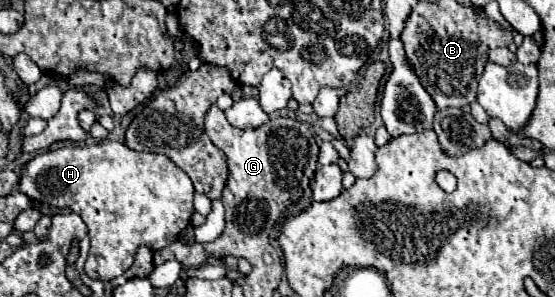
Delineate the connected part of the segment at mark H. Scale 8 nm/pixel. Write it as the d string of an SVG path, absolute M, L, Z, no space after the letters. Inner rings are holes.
M109 139L37 155L25 165L17 191L51 207L69 207L87 223L91 251L85 273L99 281L121 277L133 265L139 245L159 251L173 243L195 211L193 183L171 159L157 153L139 153Z

